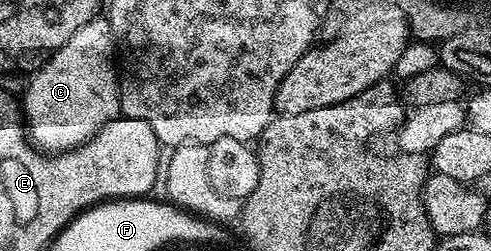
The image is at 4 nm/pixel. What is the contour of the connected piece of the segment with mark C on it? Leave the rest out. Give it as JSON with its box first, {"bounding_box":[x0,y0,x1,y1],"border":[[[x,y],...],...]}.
{"bounding_box":[23,19,121,155],"border":[[[98,19],[79,27],[63,47],[54,49],[49,61],[29,81],[23,97],[23,120],[30,142],[42,152],[56,155],[76,149],[99,132],[108,121],[121,113],[121,82],[119,61],[115,56],[115,42],[108,20]]]}

